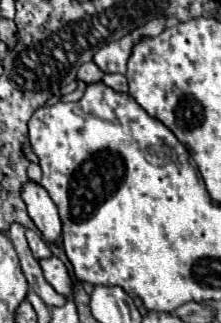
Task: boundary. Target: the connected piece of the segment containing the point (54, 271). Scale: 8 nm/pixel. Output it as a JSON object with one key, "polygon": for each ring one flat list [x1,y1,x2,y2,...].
{"polygon":[[55,255,49,259,41,259,39,261,41,269,43,269,43,277,47,279,47,283,61,295,69,295,71,293,71,277,67,267,63,265,61,259,57,259]]}

